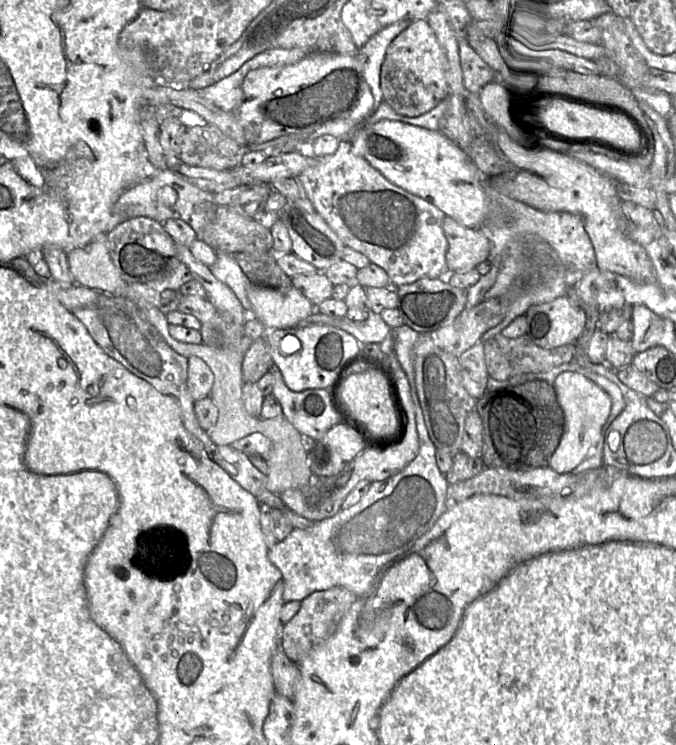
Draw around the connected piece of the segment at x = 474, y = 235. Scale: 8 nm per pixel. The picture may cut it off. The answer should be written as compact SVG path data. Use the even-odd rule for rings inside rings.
M445 217L442 227L448 243L449 274L470 271L488 260L491 243L480 229L465 227L450 217Z

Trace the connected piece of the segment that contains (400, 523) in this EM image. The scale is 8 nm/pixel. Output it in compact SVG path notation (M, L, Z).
M402 325L392 328L386 338L380 343L380 349L385 355L384 361L387 360L388 354L392 351L395 352L408 378L419 439L418 454L399 473L385 480L372 482L366 494L352 507L345 510L340 509L334 516L314 522L311 527L293 528L283 541L277 542L273 548L268 550L269 561L283 575L283 600L285 603L294 600L302 601L313 592L327 590L335 586L344 587L357 597L367 594L374 585L376 577L382 568L397 556L406 552L418 538L428 532L450 506L447 498L448 483L437 467L435 460L436 448L429 438L423 413L415 394L412 349L419 335L419 333L413 331L408 326Z

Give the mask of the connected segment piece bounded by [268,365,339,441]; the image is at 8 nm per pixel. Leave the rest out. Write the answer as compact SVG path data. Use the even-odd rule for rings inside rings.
M273 365L270 370L275 377L272 395L280 404L283 417L308 441L321 439L328 430L339 424L338 416L332 409L327 390L309 389L302 392L293 392L285 384L280 371Z

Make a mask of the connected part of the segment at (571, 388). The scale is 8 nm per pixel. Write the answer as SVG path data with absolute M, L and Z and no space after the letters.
M560 373L553 387L564 414L565 426L561 441L549 461L549 467L557 473L570 473L589 456L598 443L609 417L612 401L601 387L578 373Z

